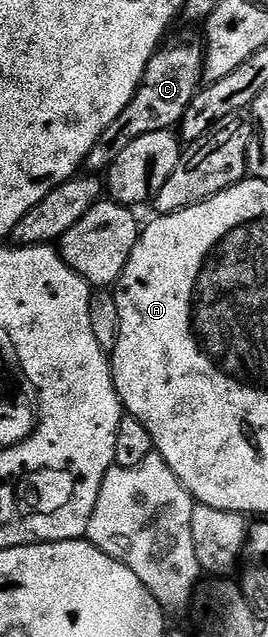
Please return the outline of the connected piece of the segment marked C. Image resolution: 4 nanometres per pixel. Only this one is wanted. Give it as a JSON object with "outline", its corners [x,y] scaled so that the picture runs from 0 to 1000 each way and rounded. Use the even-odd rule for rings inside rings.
{"outline":[[[757,66],[657,68],[646,74],[601,72],[552,99],[545,115],[530,121],[522,137],[500,146],[485,165],[440,177],[440,184],[366,215],[351,234],[332,240],[321,262],[343,272],[399,270],[403,261],[485,228],[485,221],[515,221],[541,209],[590,209],[653,201],[672,185],[694,177],[709,159],[754,135],[761,122],[761,71]]]}

